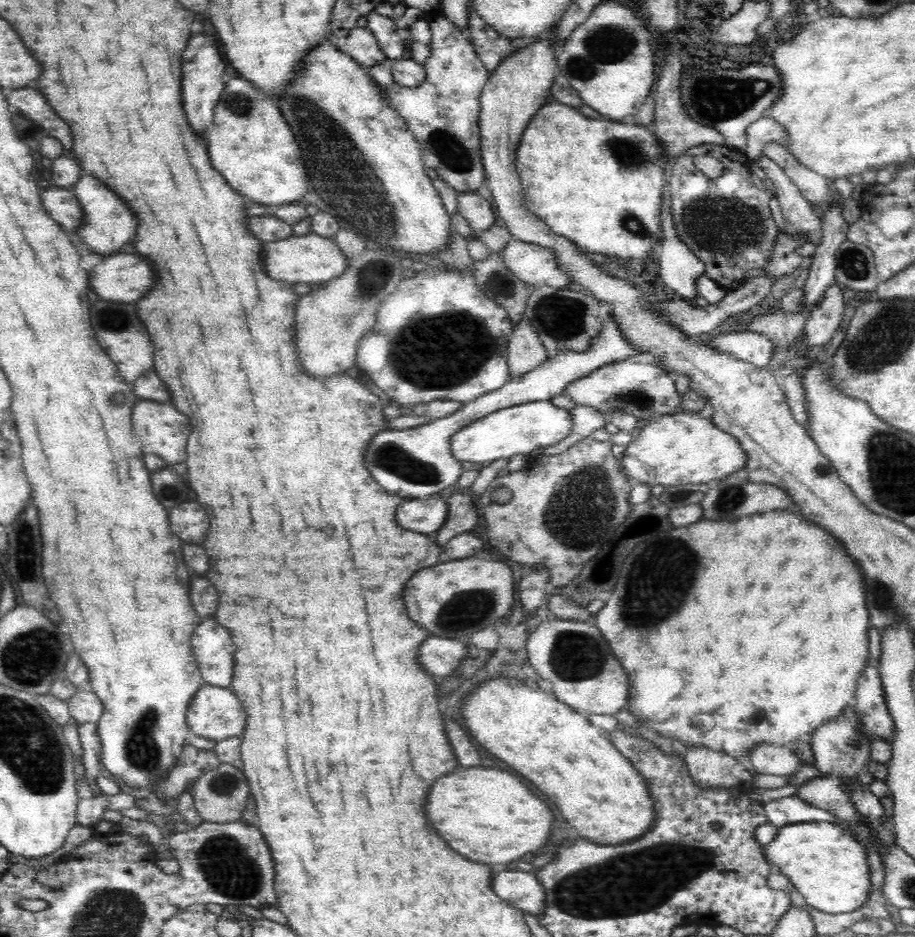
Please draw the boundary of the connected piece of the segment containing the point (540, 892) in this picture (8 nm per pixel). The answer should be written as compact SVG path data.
M498 872L498 880L494 880L494 892L523 914L542 919L546 912L546 893L533 872Z

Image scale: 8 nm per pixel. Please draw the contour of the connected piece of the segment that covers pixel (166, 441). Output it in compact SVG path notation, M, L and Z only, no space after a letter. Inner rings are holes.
M139 400L133 408L132 425L144 454L160 456L169 465L187 460L187 442L191 434L190 419L172 404Z

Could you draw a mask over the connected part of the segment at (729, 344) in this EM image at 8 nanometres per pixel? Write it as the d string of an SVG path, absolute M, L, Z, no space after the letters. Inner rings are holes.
M735 331L716 336L706 334L703 340L713 348L731 354L735 360L764 367L774 354L774 341L765 334L754 331Z

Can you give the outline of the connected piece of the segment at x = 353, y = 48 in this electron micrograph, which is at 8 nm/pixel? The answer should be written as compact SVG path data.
M356 27L350 30L350 34L345 38L348 53L356 62L364 66L376 66L376 64L386 64L388 57L380 49L375 36L371 34L367 27Z

